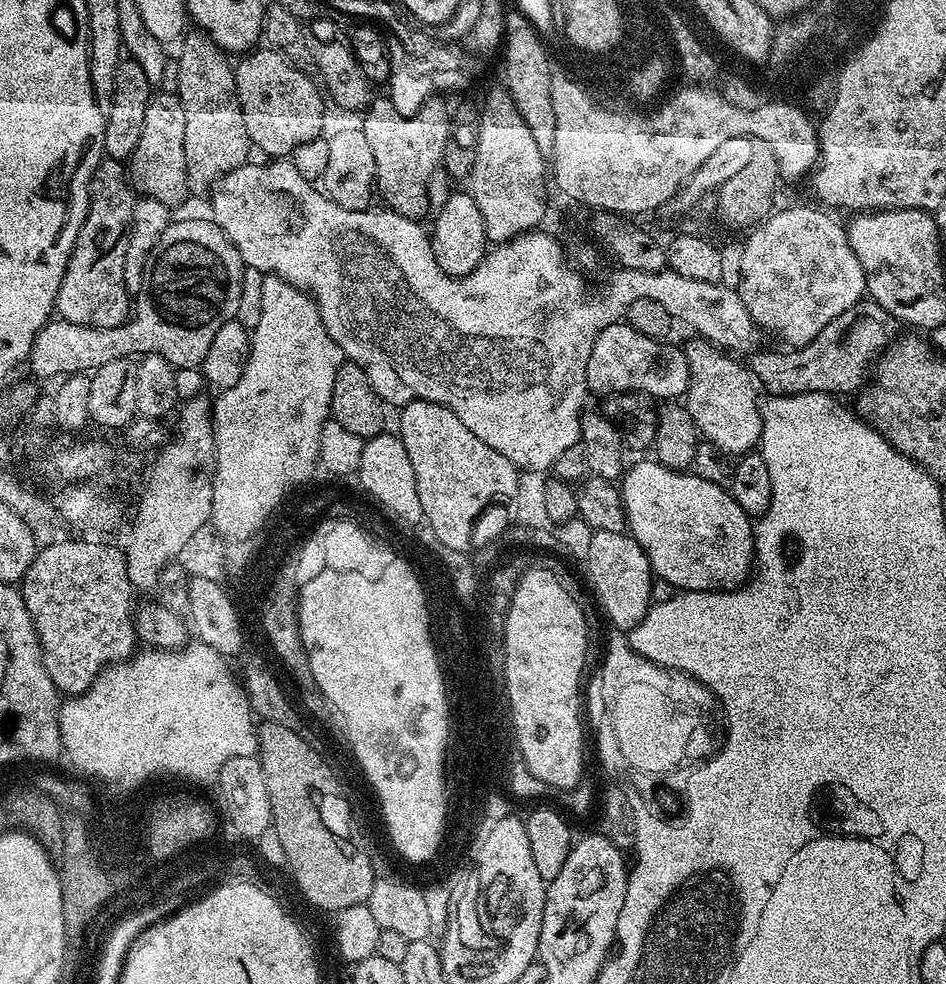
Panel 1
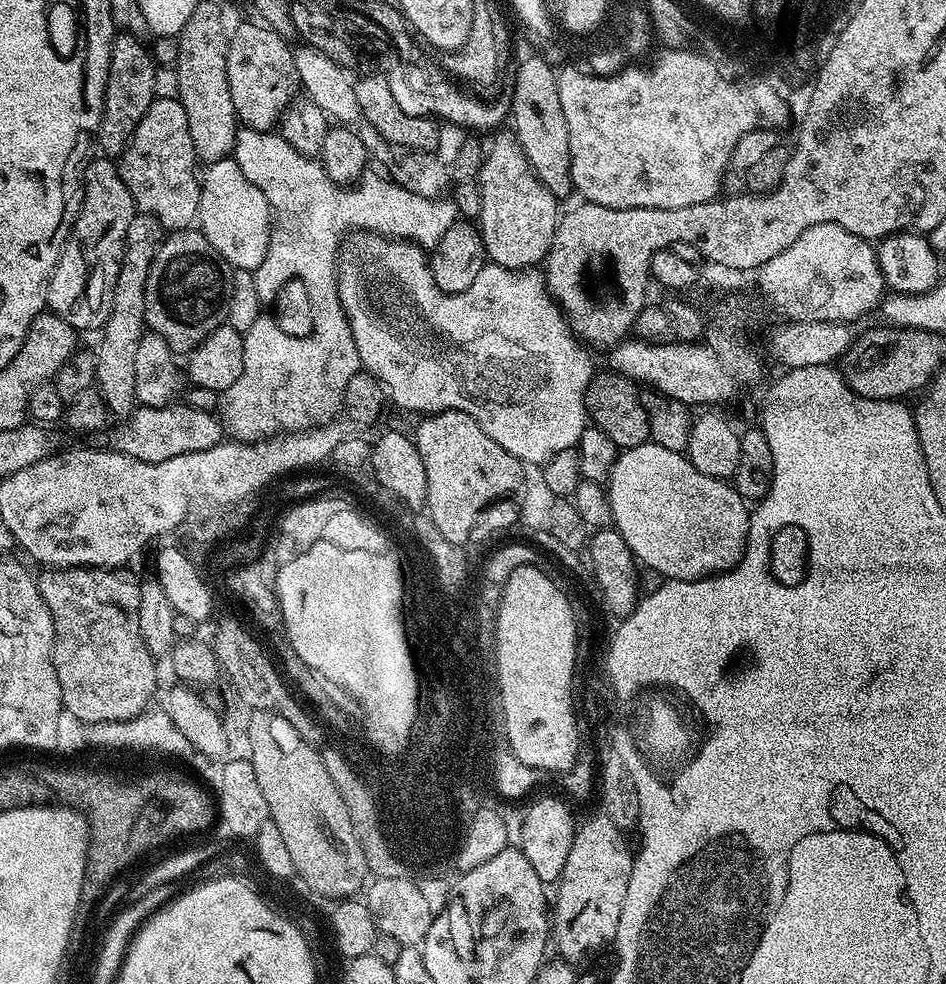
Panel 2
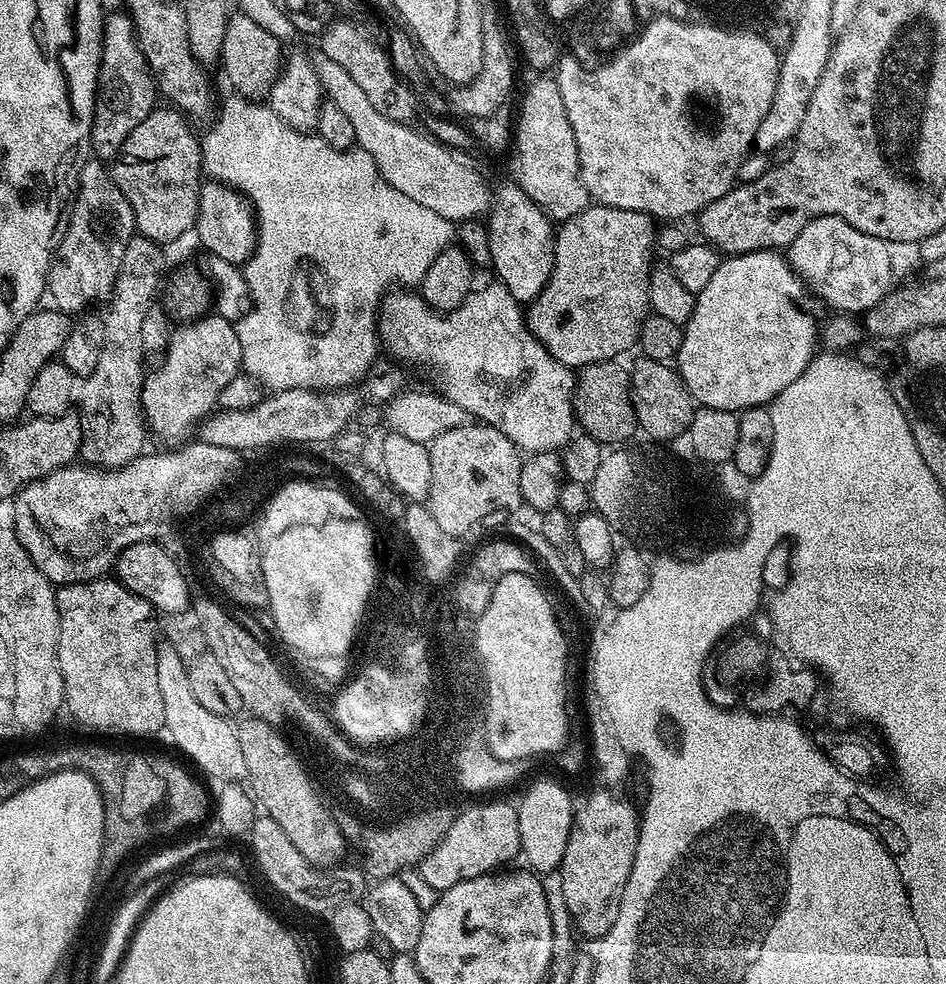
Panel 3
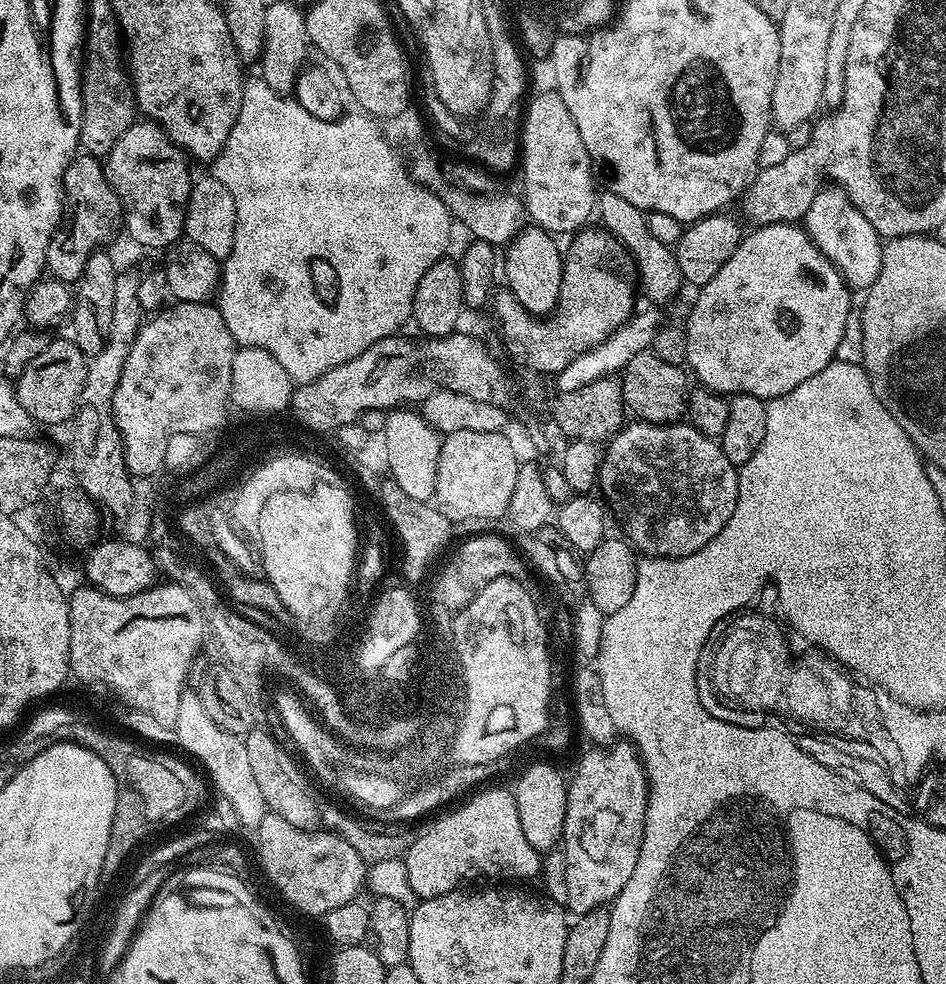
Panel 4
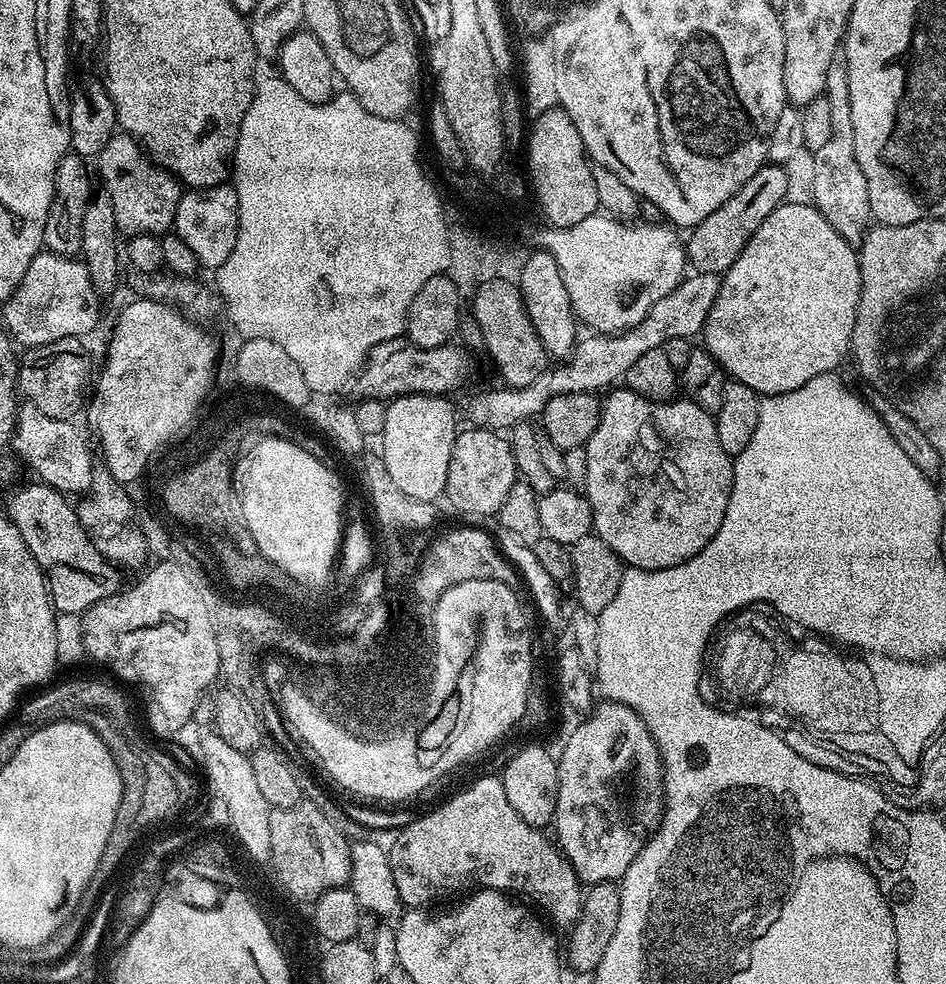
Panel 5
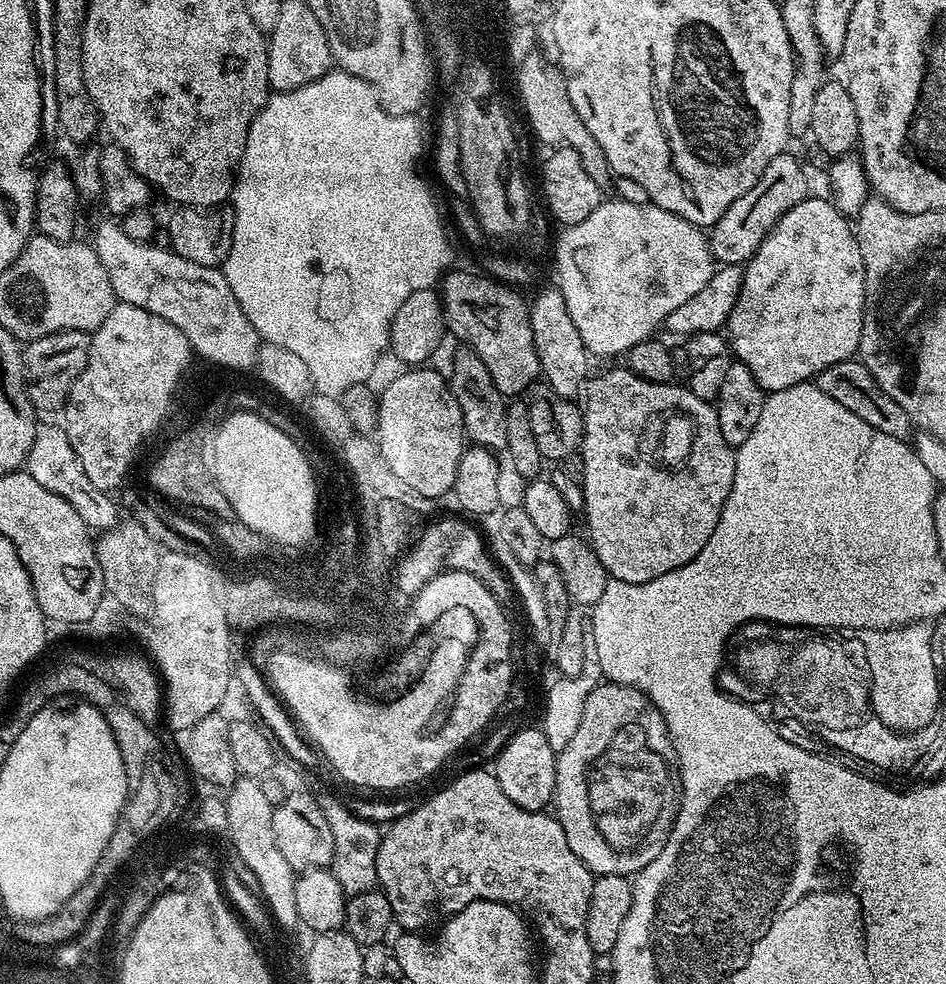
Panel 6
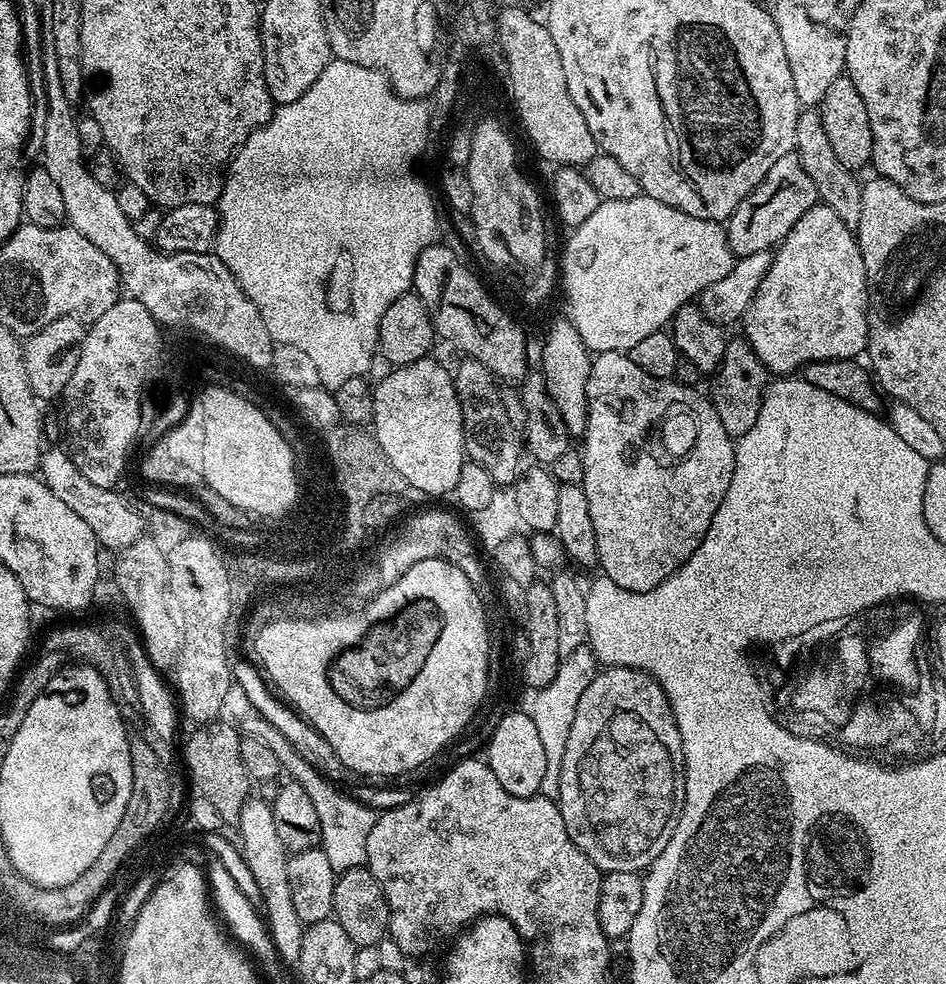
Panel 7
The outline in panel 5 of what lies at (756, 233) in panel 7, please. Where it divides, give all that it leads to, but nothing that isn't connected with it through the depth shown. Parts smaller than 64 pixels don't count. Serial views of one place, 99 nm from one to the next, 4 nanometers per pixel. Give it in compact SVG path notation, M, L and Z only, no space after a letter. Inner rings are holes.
M765 163L754 174L754 178L747 180L726 203L718 206L718 210L714 210L710 218L702 218L702 222L695 224L686 236L687 263L695 271L717 274L723 274L730 266L734 266L738 254L742 254L746 242L750 242L754 230L758 230L758 226L762 226L766 218L770 218L779 204L785 203L787 196L784 195L788 192L787 171L787 167L779 164Z

